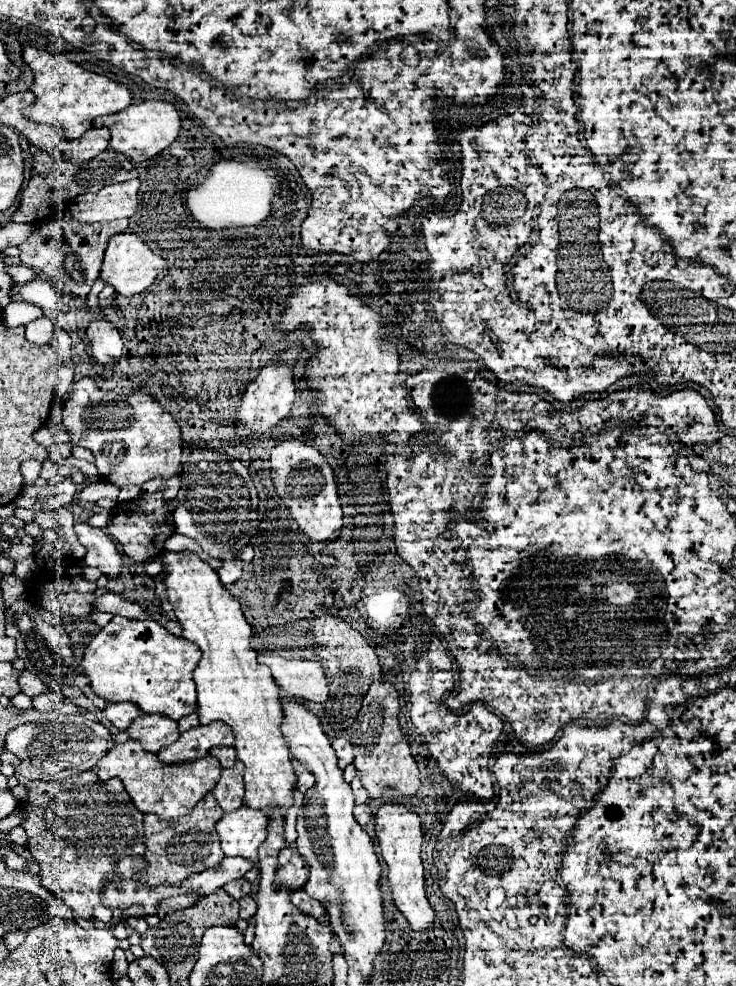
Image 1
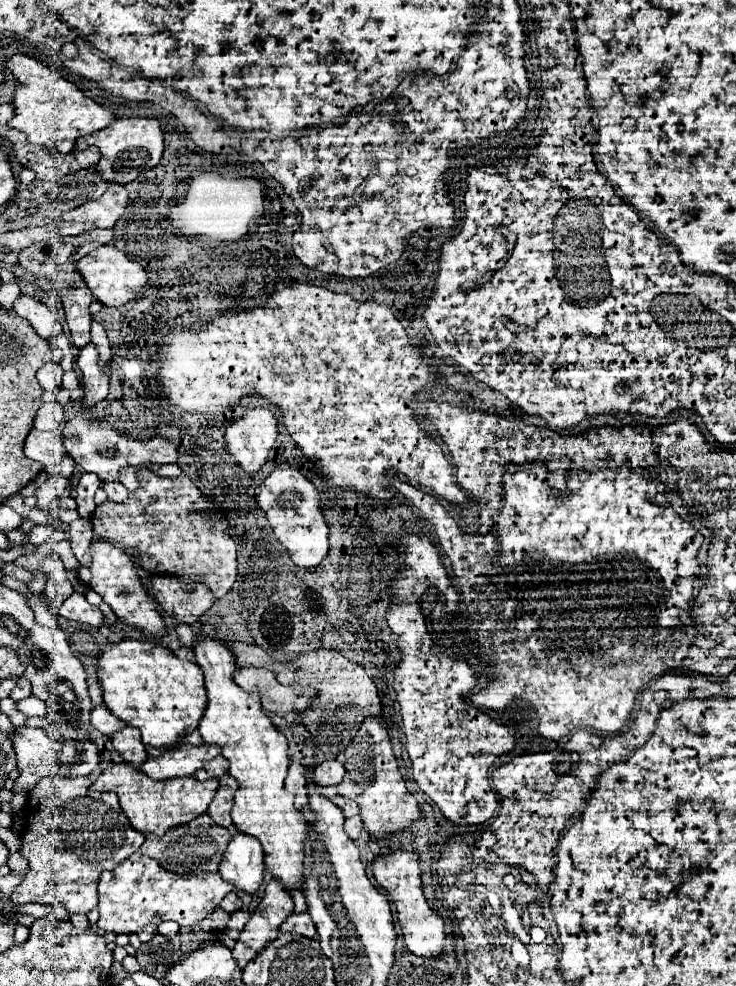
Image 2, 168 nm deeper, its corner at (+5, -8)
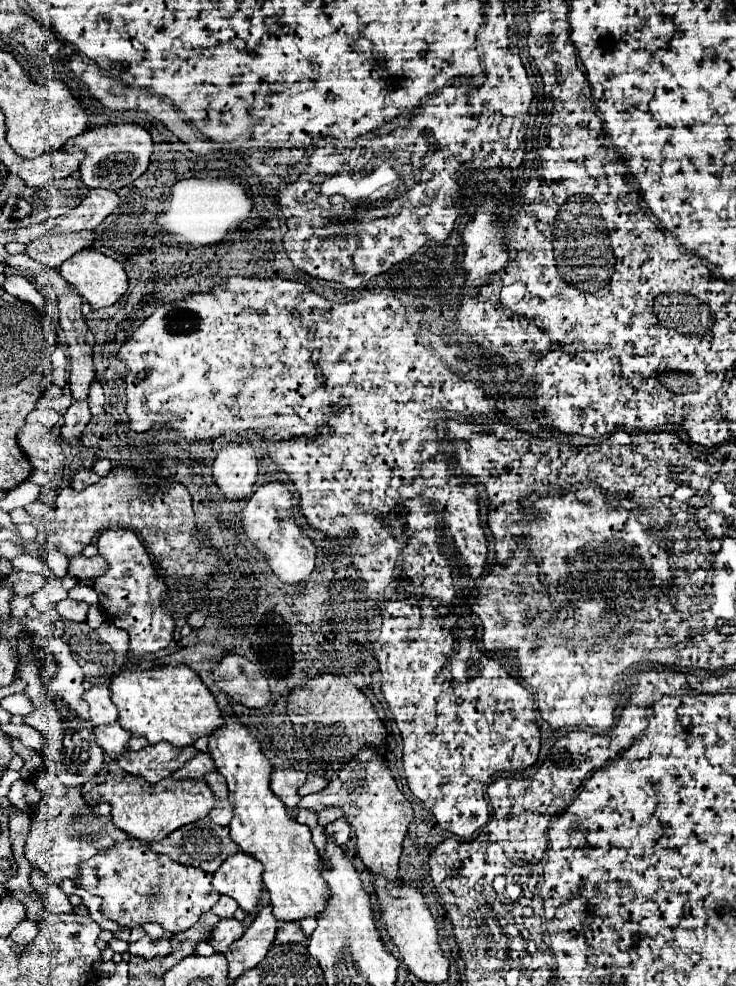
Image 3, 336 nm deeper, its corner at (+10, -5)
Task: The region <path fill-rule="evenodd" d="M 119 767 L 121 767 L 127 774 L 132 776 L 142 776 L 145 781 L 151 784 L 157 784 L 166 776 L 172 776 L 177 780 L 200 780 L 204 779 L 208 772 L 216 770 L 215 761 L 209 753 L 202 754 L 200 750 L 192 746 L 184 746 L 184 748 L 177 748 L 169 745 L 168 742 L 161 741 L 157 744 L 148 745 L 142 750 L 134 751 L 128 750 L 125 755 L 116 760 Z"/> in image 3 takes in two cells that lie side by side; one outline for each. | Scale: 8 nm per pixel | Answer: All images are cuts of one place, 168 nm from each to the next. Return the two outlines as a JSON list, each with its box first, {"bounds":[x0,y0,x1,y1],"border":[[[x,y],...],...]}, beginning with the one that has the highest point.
[{"bounds":[116,741,200,784],"border":[[[161,741],[139,751],[128,750],[116,761],[127,774],[142,776],[145,781],[157,784],[166,776],[172,776],[173,772],[179,770],[197,754],[200,754],[200,750],[194,748],[194,745],[177,748]]]},{"bounds":[173,753,216,780],"border":[[[209,753],[197,754],[195,758],[186,762],[183,767],[179,768],[176,772],[173,772],[173,778],[177,780],[200,780],[204,779],[208,772],[216,770],[215,761]]]}]

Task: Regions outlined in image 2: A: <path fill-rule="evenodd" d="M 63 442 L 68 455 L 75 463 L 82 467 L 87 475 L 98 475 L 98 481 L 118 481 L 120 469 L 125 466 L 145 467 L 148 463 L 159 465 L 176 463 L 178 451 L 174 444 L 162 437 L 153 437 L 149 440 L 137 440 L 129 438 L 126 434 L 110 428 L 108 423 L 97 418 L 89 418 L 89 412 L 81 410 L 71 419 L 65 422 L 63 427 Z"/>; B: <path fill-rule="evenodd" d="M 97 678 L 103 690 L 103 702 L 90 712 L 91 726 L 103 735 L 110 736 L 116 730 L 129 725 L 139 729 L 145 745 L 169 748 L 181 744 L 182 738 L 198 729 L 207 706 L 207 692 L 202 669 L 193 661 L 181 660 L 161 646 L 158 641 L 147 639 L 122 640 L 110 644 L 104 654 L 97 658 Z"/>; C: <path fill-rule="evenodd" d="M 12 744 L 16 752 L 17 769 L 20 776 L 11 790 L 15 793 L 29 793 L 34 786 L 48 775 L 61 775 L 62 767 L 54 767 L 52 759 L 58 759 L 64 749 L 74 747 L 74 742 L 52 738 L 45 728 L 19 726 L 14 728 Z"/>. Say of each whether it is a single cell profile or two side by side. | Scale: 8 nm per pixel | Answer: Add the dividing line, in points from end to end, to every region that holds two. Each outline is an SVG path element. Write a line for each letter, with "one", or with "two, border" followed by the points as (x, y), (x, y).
A: one
B: two, border (104, 702), (105, 706), (126, 724)
C: one

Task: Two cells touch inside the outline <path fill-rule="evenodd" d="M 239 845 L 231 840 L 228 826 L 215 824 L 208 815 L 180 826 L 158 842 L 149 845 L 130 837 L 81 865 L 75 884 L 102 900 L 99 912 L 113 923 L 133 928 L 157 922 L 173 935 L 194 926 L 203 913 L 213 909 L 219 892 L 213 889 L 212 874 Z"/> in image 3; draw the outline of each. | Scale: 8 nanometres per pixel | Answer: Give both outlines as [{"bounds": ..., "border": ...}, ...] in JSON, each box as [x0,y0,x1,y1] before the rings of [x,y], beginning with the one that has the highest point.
[{"bounds":[148,815,239,874],"border":[[[208,815],[199,821],[191,822],[186,826],[180,826],[178,830],[171,832],[165,838],[158,840],[158,842],[150,842],[148,848],[150,852],[164,855],[184,866],[199,868],[203,872],[214,874],[230,854],[238,852],[239,845],[231,840],[228,826],[215,824]]]},{"bounds":[75,837,220,935],"border":[[[133,837],[86,860],[81,865],[81,873],[75,879],[75,884],[85,888],[89,894],[101,898],[99,912],[113,923],[131,929],[147,922],[157,922],[173,935],[194,926],[201,914],[212,910],[217,904],[220,895],[213,889],[211,882],[212,874],[203,872],[199,868],[184,866],[159,853],[150,852],[148,844]]]}]

